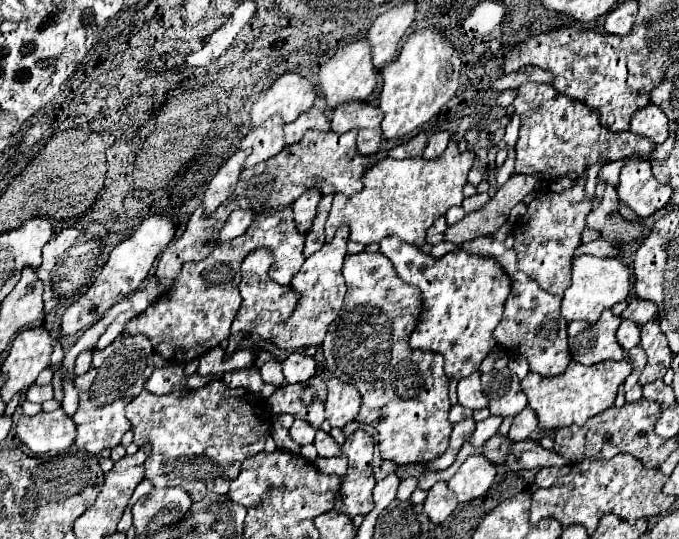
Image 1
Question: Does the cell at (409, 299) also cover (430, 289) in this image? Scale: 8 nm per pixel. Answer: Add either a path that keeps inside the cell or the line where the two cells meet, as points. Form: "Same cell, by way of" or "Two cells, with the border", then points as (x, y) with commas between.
Two cells, with the border (393, 264), (397, 270), (397, 275), (404, 279), (405, 283), (417, 286), (423, 298), (419, 323), (417, 323), (417, 328), (411, 333), (409, 339)

